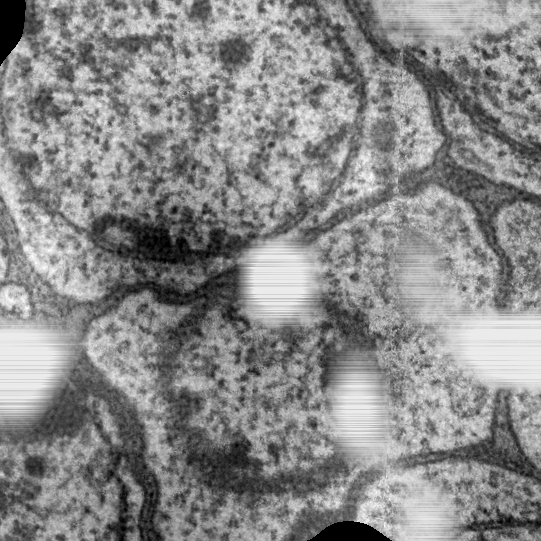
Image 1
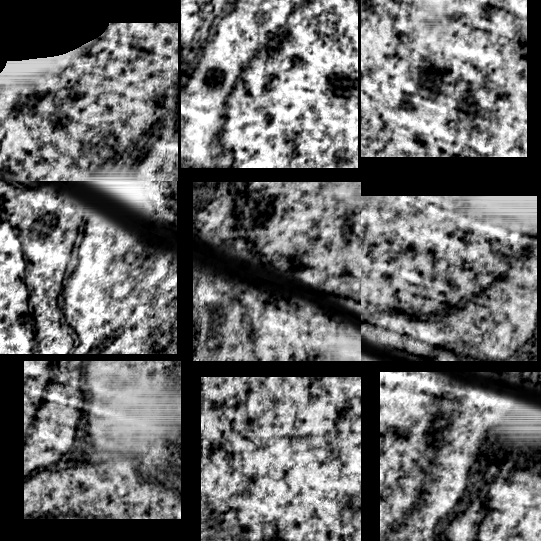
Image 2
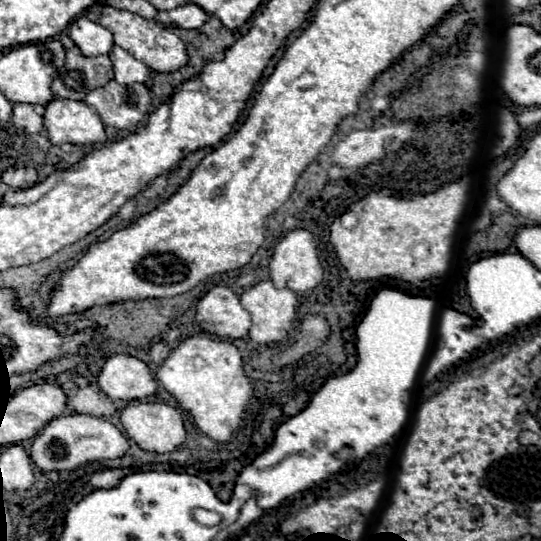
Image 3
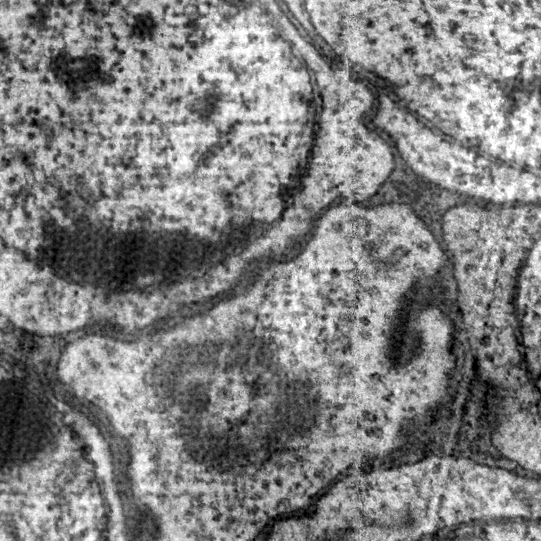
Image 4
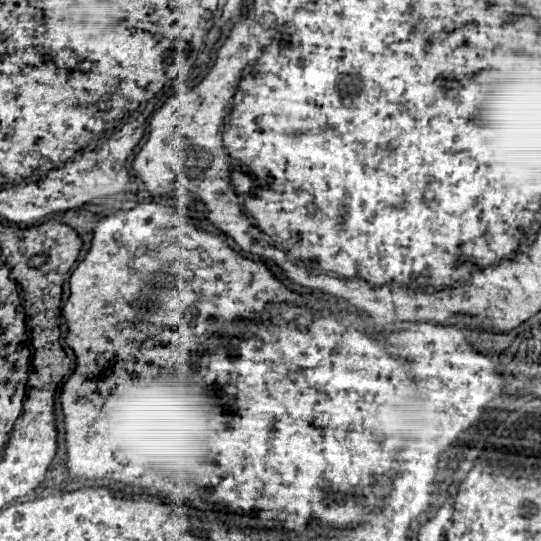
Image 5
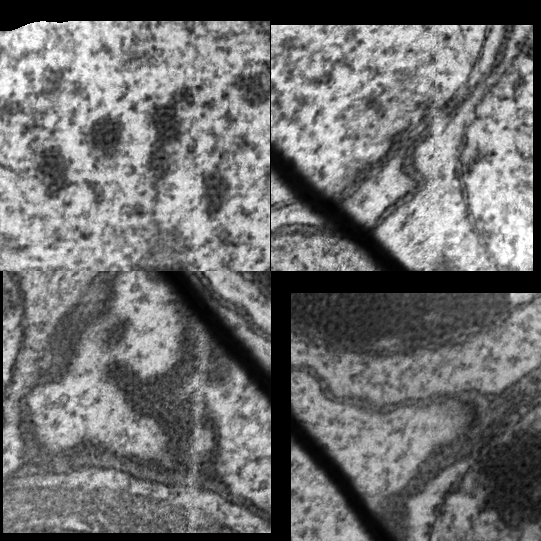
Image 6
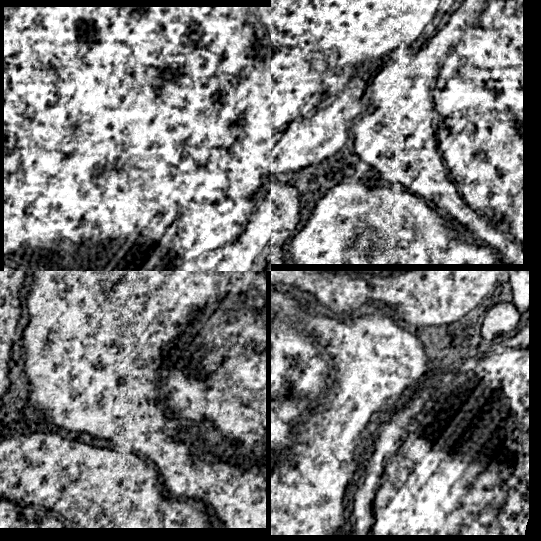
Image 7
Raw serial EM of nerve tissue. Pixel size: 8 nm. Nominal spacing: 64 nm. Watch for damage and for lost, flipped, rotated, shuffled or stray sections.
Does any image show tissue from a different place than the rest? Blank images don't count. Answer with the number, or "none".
3

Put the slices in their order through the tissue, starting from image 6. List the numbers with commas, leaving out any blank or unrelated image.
6, 4, 7, 1, 5, 2

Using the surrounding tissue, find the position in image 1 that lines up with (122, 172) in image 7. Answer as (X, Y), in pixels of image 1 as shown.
(152, 147)

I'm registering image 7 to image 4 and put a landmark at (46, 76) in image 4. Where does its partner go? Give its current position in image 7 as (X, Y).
(181, 82)

